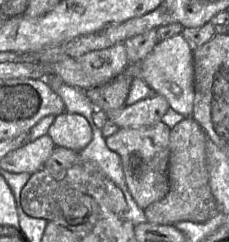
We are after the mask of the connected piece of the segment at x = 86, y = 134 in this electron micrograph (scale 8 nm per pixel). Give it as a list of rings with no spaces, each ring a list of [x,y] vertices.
[[[68,112],[55,117],[47,134],[55,146],[75,152],[85,149],[92,140],[92,130],[86,118]]]

